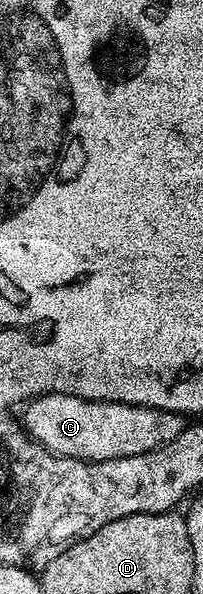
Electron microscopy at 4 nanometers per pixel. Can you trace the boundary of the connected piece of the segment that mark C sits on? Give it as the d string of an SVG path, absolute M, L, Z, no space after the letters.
M48 392L25 405L20 423L30 439L57 456L97 462L125 456L139 456L172 442L182 433L184 420L177 412L165 412L135 404L107 400L81 400L75 396Z

